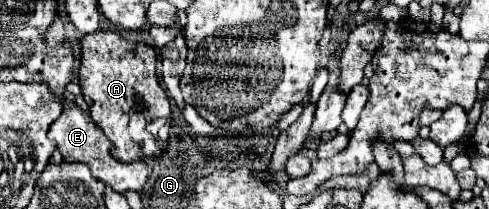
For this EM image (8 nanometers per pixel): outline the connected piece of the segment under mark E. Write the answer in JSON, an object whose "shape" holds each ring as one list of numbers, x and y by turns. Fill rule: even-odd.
{"shape":[[65,103,63,113,57,121,51,123,49,127,49,137,55,139,57,149,63,155,63,161,67,163,85,163,89,165,91,173,95,179,103,181,105,185,111,185,117,193,125,193,129,189,133,191,141,191,143,185,147,183,147,163,145,161,133,161,133,163,123,163,117,161,109,155,109,139,105,137,105,133,93,123,93,119,89,115,85,115,77,105,73,103]]}

